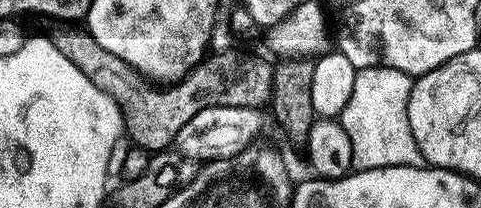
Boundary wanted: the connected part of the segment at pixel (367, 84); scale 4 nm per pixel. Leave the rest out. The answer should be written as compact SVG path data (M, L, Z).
M387 65L358 70L356 83L352 83L352 99L348 99L348 107L340 114L342 126L352 139L355 170L401 165L420 169L427 164L408 123L408 99L413 86L407 73Z

